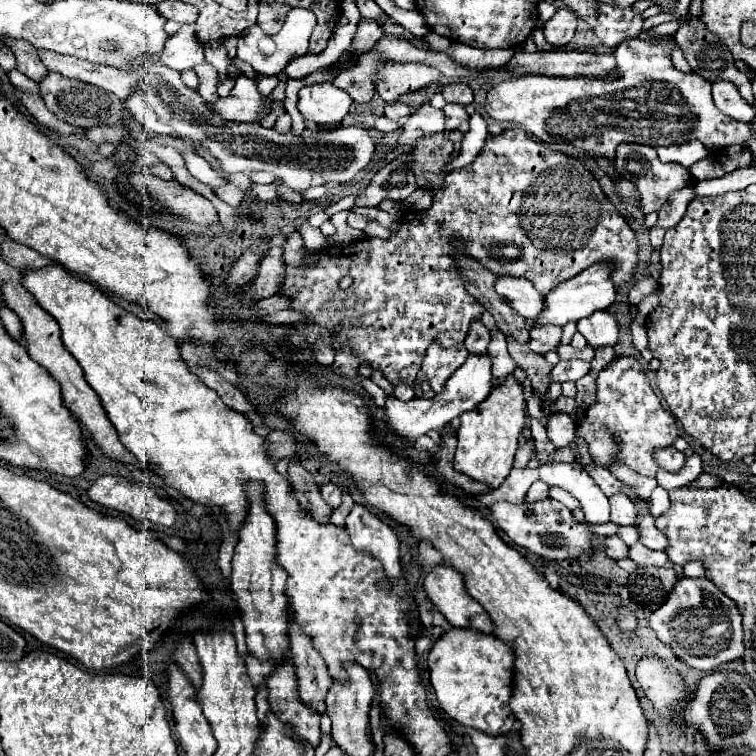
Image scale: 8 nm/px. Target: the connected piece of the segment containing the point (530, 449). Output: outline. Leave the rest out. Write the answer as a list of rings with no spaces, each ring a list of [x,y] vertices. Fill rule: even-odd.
[[[528,439],[528,441],[524,441],[524,443],[518,445],[514,467],[518,467],[518,469],[530,467],[532,461],[534,461],[534,443],[532,443],[532,439]]]

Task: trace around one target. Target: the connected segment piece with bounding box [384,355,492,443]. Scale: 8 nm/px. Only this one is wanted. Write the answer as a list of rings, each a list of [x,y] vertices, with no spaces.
[[[468,355],[466,363],[446,383],[446,389],[442,393],[438,393],[434,399],[428,399],[428,401],[412,399],[412,401],[404,403],[396,397],[386,397],[386,413],[384,413],[386,431],[402,437],[408,443],[414,443],[420,435],[428,433],[430,429],[440,431],[442,425],[446,425],[446,421],[452,421],[454,417],[460,417],[462,413],[476,409],[476,405],[482,403],[482,399],[486,395],[490,395],[490,391],[492,391],[490,379],[492,379],[490,357],[488,355]]]

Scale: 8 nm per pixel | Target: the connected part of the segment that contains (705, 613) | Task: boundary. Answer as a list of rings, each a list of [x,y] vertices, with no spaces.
[[[680,577],[668,599],[650,613],[650,627],[656,631],[658,639],[670,645],[684,663],[690,667],[712,673],[722,663],[740,659],[744,653],[744,633],[740,613],[708,577]]]

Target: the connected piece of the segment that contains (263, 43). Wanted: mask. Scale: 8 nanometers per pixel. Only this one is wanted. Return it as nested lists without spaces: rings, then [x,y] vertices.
[[[294,8],[289,11],[283,28],[276,35],[266,35],[258,25],[252,25],[250,29],[242,31],[238,37],[238,59],[252,65],[254,71],[260,75],[266,77],[280,75],[292,59],[308,53],[308,39],[314,29],[314,23],[316,23],[314,13],[306,9]]]

